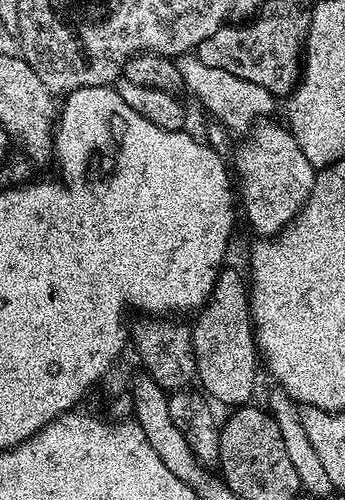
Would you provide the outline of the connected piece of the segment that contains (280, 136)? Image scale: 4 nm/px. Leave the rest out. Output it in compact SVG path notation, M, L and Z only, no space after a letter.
M261 121L256 124L244 136L241 144L236 144L235 155L237 151L237 171L235 167L235 179L239 184L239 203L245 206L245 215L249 218L249 223L258 232L261 237L272 237L287 226L288 223L296 219L305 204L309 202L309 194L313 191L313 181L315 178L315 168L307 157L303 157L303 149L295 141L295 137L289 132L288 126L273 121Z

